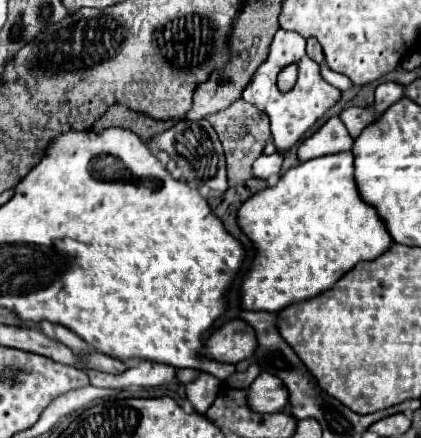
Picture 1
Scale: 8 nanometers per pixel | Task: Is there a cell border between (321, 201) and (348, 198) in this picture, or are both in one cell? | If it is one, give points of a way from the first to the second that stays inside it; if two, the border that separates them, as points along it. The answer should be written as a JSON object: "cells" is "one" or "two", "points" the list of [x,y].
{"cells":"one","points":[[348,199]]}

